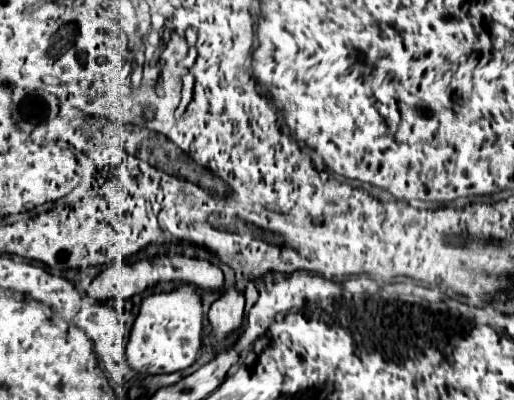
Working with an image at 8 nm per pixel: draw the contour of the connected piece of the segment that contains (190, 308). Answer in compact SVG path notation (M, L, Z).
M187 284L143 300L126 345L129 366L139 374L173 374L189 368L201 348L201 294Z

